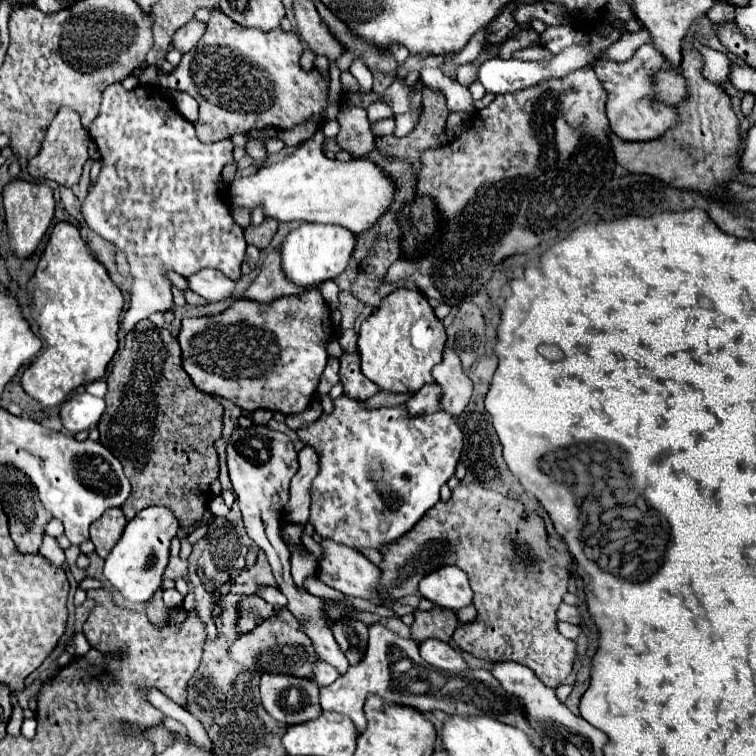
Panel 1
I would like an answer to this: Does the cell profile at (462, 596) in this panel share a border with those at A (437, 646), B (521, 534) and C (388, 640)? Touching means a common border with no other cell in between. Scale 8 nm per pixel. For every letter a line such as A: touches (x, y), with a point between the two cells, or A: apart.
A: apart
B: touches (457, 567)
C: apart

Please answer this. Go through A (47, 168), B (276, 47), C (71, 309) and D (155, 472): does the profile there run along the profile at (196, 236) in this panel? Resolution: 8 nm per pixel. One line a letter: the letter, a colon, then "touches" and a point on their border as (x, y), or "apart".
A: touches (89, 135)
B: touches (204, 141)
C: touches (125, 306)
D: touches (136, 323)

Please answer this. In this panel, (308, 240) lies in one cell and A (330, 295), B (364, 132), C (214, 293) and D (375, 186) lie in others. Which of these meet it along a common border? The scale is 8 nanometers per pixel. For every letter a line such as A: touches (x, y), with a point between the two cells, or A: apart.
A: touches (325, 281)
B: apart
C: apart
D: touches (330, 224)

